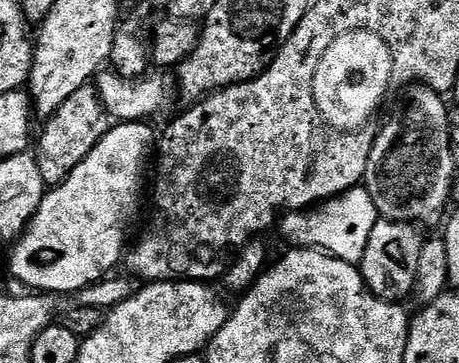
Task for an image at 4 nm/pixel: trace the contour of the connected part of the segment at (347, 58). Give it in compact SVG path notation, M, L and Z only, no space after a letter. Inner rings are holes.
M372 30L347 32L339 36L325 56L321 58L315 69L313 92L316 93L318 110L327 125L334 130L343 130L347 133L360 131L371 118L368 110L377 109L395 74L395 59L390 53L386 42Z

